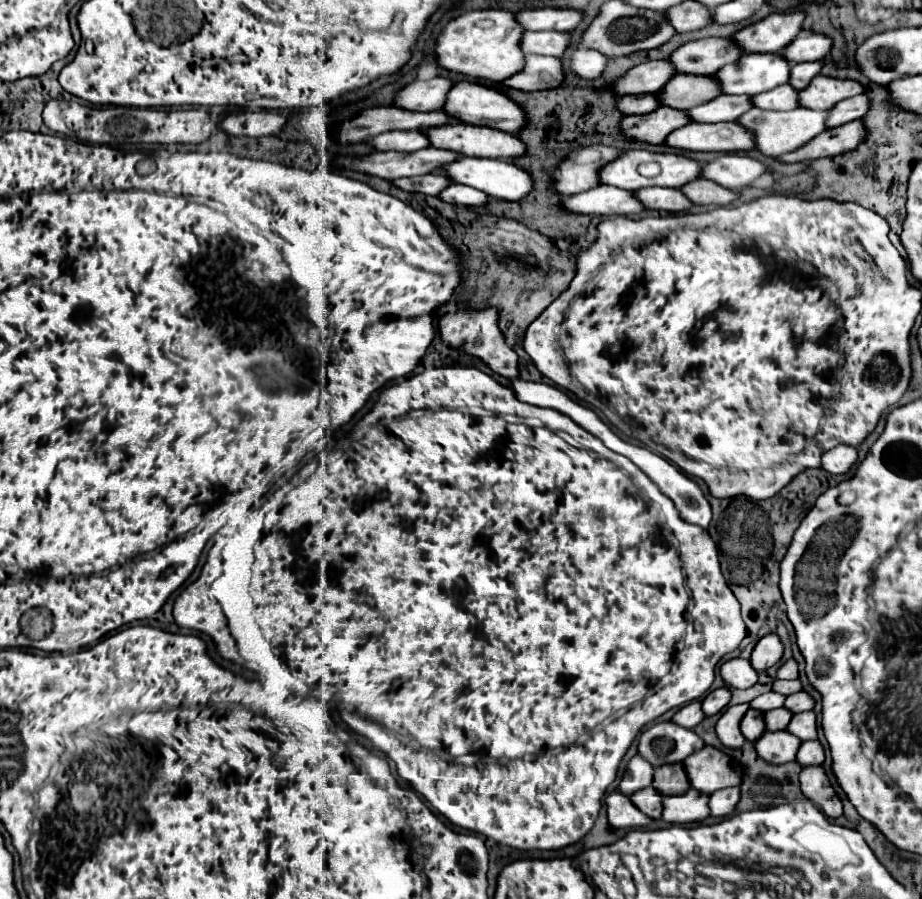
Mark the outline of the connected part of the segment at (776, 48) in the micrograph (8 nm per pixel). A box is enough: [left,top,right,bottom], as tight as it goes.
[733,10,807,52]

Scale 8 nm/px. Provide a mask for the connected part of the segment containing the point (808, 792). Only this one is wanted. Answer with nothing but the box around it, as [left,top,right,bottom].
[801,766,843,818]

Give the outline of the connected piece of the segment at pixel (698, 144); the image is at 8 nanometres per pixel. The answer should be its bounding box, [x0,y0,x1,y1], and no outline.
[665,122,757,152]

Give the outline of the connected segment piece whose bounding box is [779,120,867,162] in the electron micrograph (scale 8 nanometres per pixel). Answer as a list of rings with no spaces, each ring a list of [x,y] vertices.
[[[861,120],[847,122],[839,128],[829,128],[821,132],[821,136],[815,136],[809,144],[801,146],[797,152],[789,152],[781,156],[783,162],[811,162],[825,156],[837,156],[855,150],[861,142],[865,142],[867,128]]]

